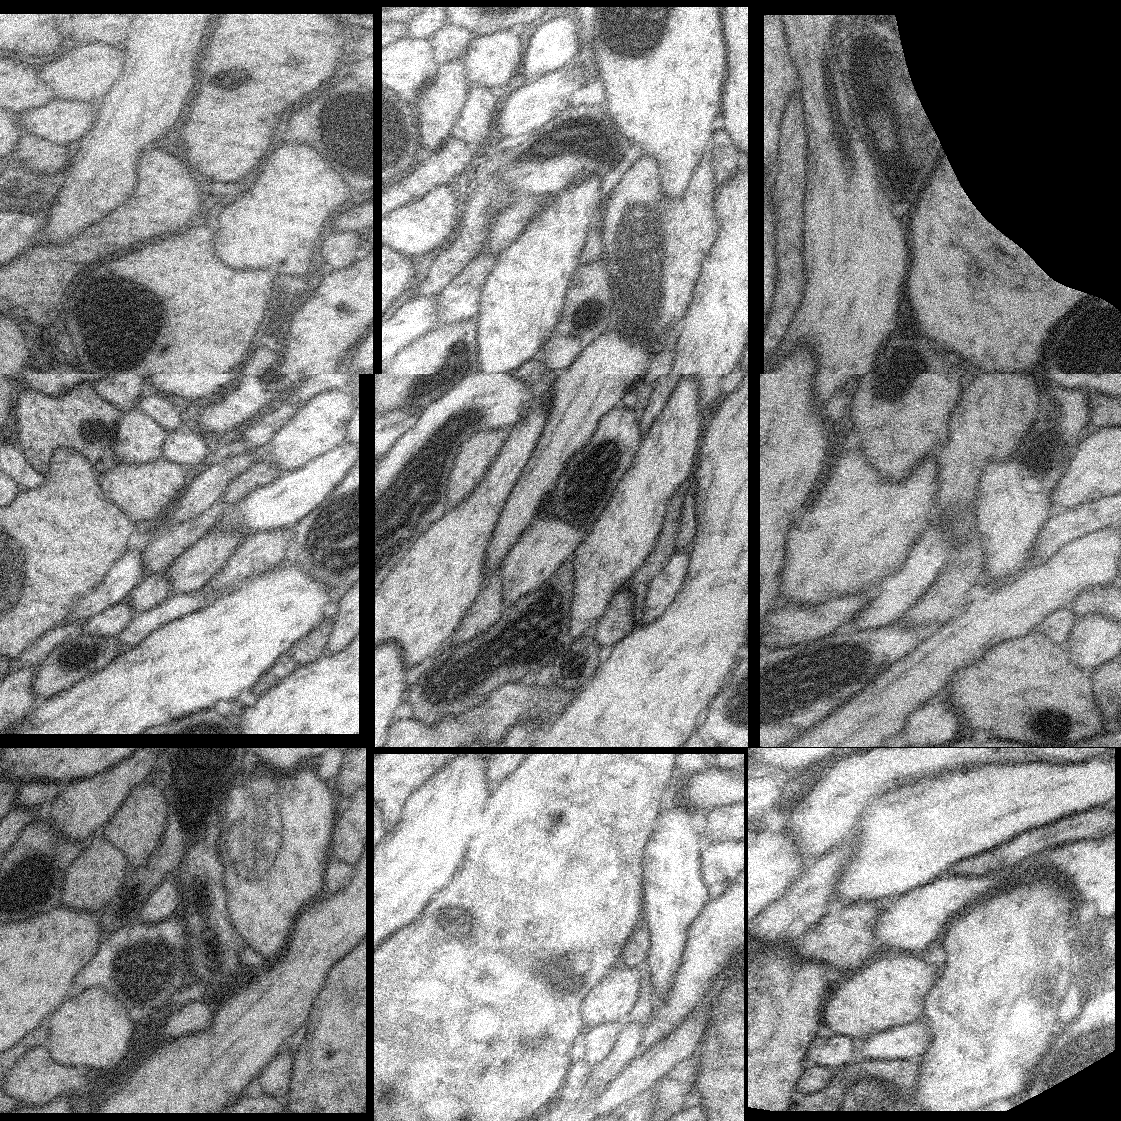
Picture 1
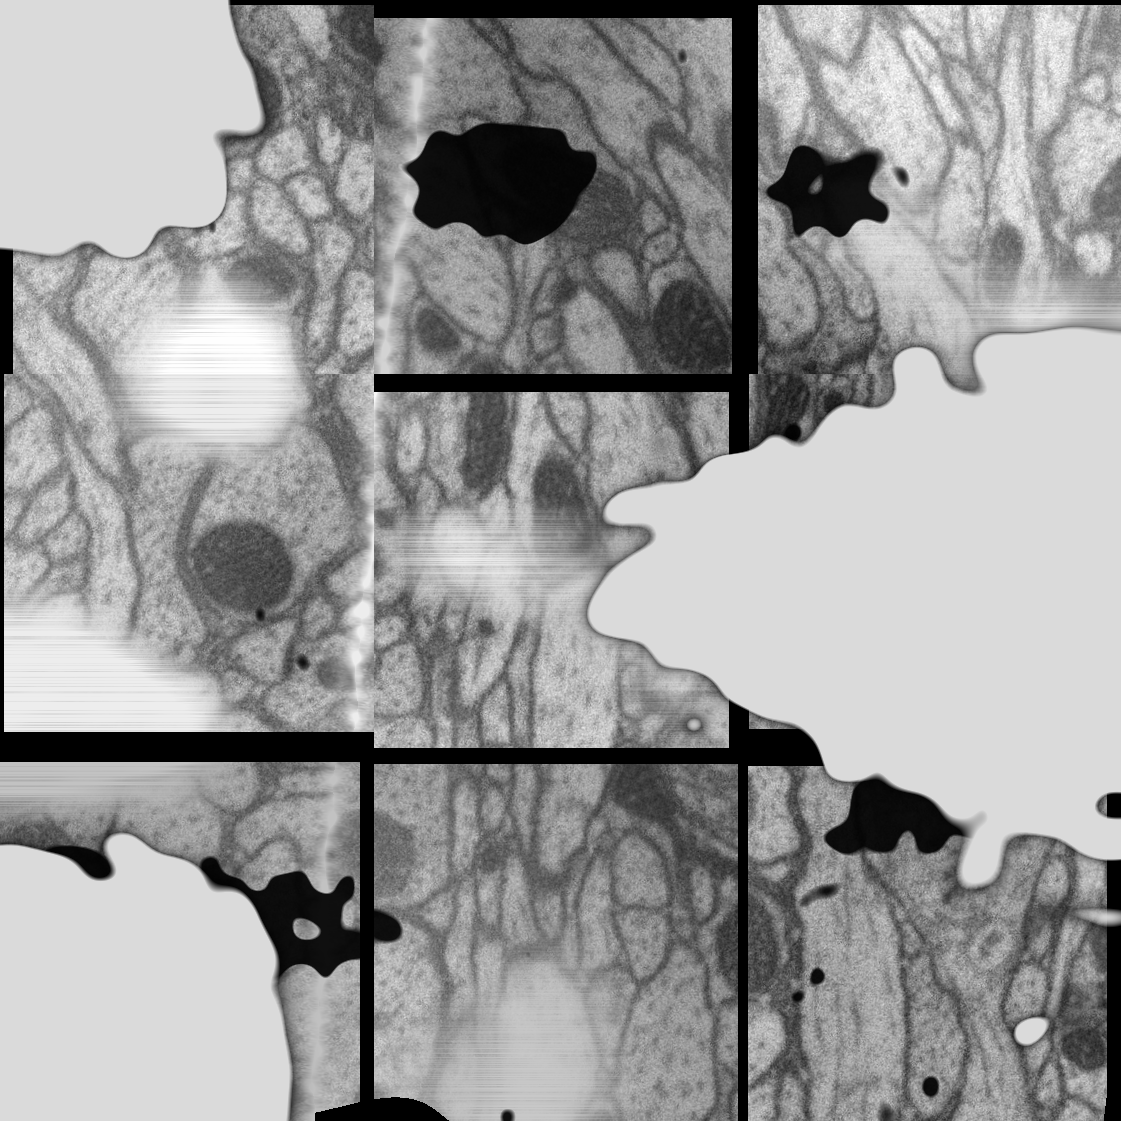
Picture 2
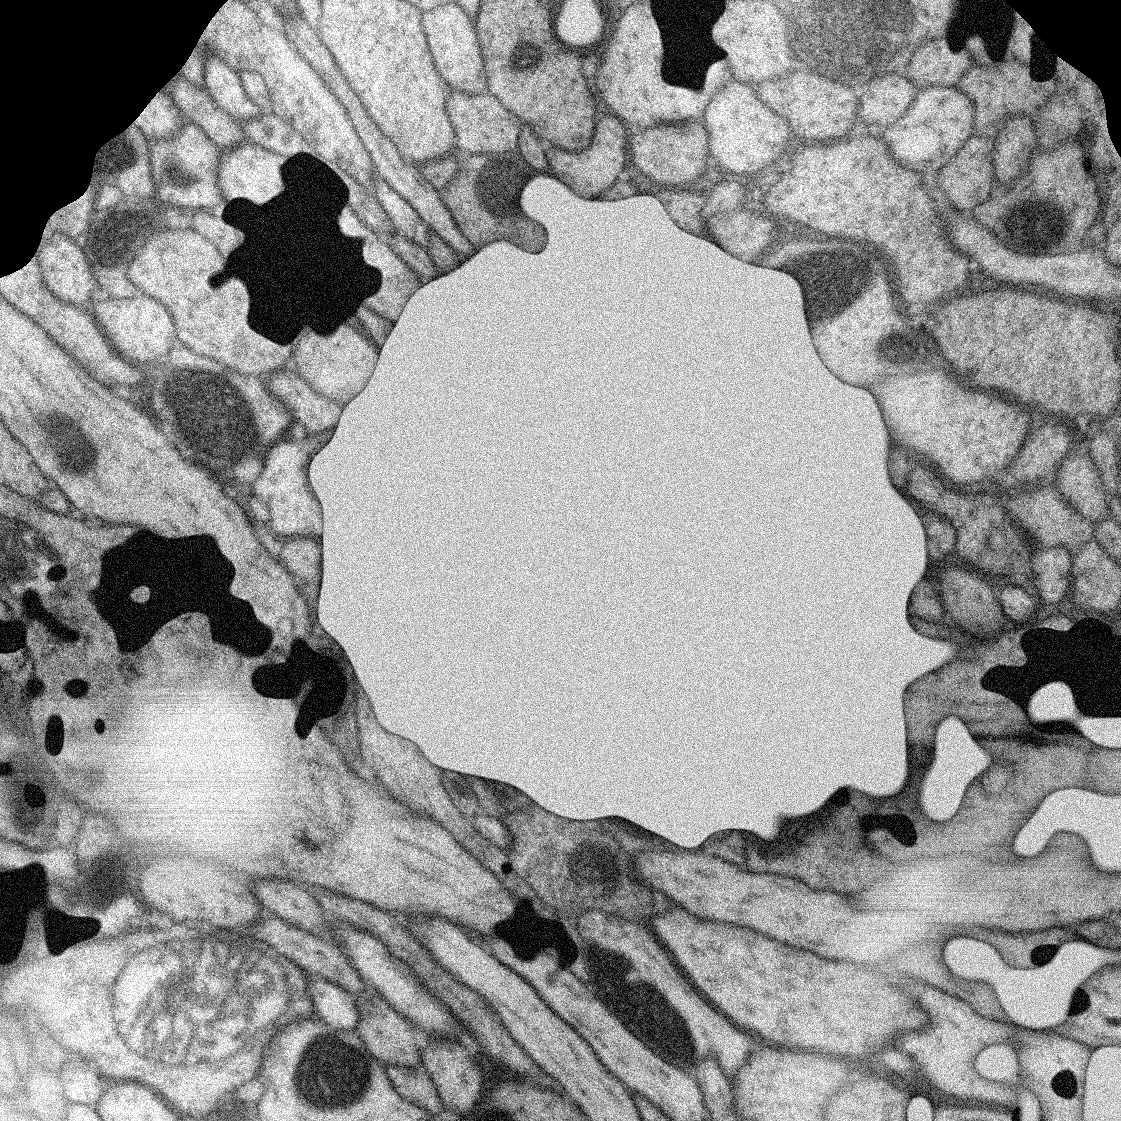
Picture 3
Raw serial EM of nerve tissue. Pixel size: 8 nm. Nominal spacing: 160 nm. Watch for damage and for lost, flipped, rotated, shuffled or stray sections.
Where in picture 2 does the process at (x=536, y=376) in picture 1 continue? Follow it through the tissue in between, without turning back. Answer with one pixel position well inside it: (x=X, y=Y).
(x=544, y=335)

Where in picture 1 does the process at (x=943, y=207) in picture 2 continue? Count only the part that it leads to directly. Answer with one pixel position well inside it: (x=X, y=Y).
(x=791, y=624)

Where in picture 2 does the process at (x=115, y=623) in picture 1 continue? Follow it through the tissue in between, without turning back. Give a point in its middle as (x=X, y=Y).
(x=493, y=808)

